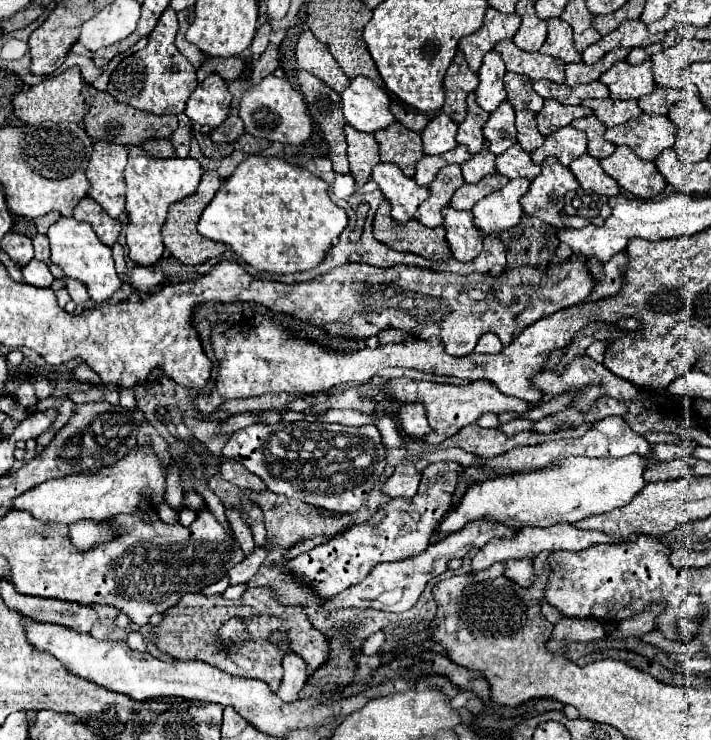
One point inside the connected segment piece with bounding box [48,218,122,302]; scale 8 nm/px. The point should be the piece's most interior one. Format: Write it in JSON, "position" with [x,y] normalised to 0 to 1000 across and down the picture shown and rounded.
{"position":[105,334]}

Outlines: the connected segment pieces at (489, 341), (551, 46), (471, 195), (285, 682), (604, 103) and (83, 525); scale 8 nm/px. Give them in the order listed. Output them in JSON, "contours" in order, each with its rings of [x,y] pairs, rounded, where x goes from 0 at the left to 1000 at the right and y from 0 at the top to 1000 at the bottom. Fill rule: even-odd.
{"contours":[[[[686,449],[672,458],[667,476],[672,478],[699,478],[706,474],[706,470],[702,455],[695,450]]],[[[774,24],[771,30],[771,51],[759,65],[759,73],[771,73],[788,78],[790,84],[819,84],[819,73],[805,59],[805,38],[799,30],[788,24]]],[[[689,235],[686,241],[678,241],[675,246],[669,249],[653,249],[650,254],[644,254],[633,270],[633,278],[639,284],[664,284],[664,278],[678,270],[681,265],[703,257],[709,249],[714,246],[712,238],[706,235]]],[[[411,881],[399,886],[397,900],[399,900],[399,916],[397,916],[391,941],[399,949],[414,949],[414,946],[419,946],[419,935],[425,932],[425,927],[433,919],[430,900],[428,900],[425,889],[416,886],[416,884],[411,884]]],[[[847,132],[847,135],[821,135],[821,143],[835,149],[835,157],[852,168],[852,170],[866,170],[878,168],[886,159],[895,159],[903,149],[897,146],[895,135],[861,135],[861,132]]],[[[113,703],[107,708],[98,708],[98,724],[101,735],[110,743],[124,743],[135,735],[146,735],[158,730],[163,716],[152,705],[135,705],[135,703]]]]}

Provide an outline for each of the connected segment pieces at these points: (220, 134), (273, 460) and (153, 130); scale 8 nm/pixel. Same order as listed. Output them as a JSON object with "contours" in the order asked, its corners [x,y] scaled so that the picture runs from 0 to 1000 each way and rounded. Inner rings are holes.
{"contours":[[[[323,154],[323,157],[312,165],[312,170],[307,170],[307,173],[301,173],[301,176],[295,178],[295,186],[298,186],[298,192],[304,192],[304,195],[315,195],[315,192],[326,195],[326,192],[332,192],[340,181],[343,181],[343,168],[340,168],[338,157]]],[[[422,568],[391,570],[385,576],[354,573],[335,581],[312,605],[312,619],[332,622],[346,635],[366,643],[380,665],[419,673],[464,692],[498,692],[537,643],[543,605],[526,573],[481,576]],[[394,630],[399,630],[399,635]]],[[[118,116],[115,127],[124,143],[124,151],[118,157],[118,173],[135,189],[149,189],[172,197],[194,197],[211,186],[239,186],[250,170],[248,157],[222,157],[203,149],[191,149],[180,141],[163,138],[152,124],[141,124],[132,116]]]]}

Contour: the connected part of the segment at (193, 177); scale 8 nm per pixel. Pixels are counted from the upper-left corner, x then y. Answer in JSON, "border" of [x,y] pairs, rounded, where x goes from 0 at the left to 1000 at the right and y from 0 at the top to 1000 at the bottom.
{"border":[[[208,214],[208,222],[203,232],[191,232],[186,227],[177,227],[174,241],[180,249],[180,262],[177,262],[177,286],[183,295],[180,311],[177,311],[177,330],[183,335],[180,346],[186,354],[197,359],[217,359],[228,343],[231,343],[231,330],[225,322],[225,308],[233,297],[236,278],[273,262],[278,249],[281,249],[284,227],[278,216],[273,214],[233,214],[233,216],[219,216]]]}

